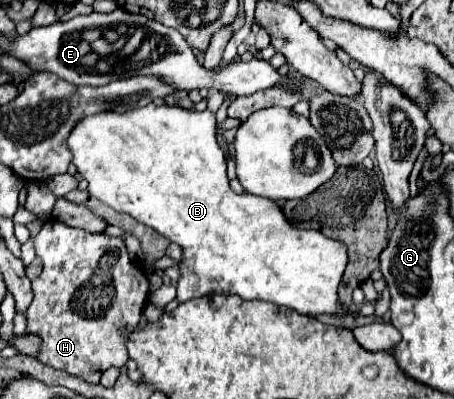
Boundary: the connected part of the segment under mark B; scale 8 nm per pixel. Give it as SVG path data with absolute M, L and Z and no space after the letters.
M141 107L141 109L131 109L127 113L99 113L87 119L81 119L79 125L75 127L75 131L71 131L67 143L69 149L73 153L73 163L77 165L81 177L85 177L89 181L89 193L95 195L99 201L107 203L109 207L129 213L133 219L137 219L139 223L155 229L157 233L165 235L167 239L171 239L173 243L177 243L183 249L183 257L179 261L179 285L177 285L177 301L185 303L189 299L195 297L203 297L209 293L237 293L243 299L263 299L263 301L271 301L275 305L285 305L291 307L295 311L299 311L301 315L307 317L317 317L317 315L333 315L333 317L345 317L351 313L351 309L343 307L339 303L339 283L343 277L343 271L347 267L347 247L341 241L329 239L323 233L315 231L315 229L297 229L293 227L287 217L283 215L281 207L265 197L253 197L249 193L235 193L229 187L229 179L225 173L225 155L215 139L215 113L211 111L195 111L195 109L181 109L181 107Z

